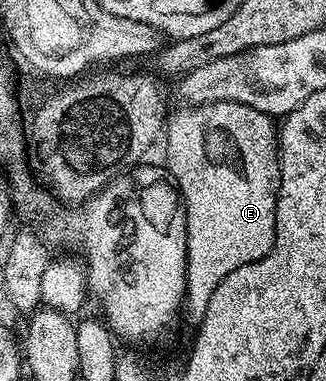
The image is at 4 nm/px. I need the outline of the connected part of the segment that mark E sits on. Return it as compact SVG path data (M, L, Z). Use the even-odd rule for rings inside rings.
M208 102L205 106L193 108L178 108L169 115L164 127L164 142L166 138L166 158L168 163L168 173L178 188L182 209L186 216L186 274L185 274L185 296L183 298L182 314L190 327L196 328L202 322L204 312L208 308L208 300L211 299L212 292L219 286L220 281L236 268L243 267L244 264L254 263L262 259L272 248L275 242L275 210L278 199L278 179L280 177L280 147L276 137L276 126L265 114L258 114L256 108L245 106L239 102Z

